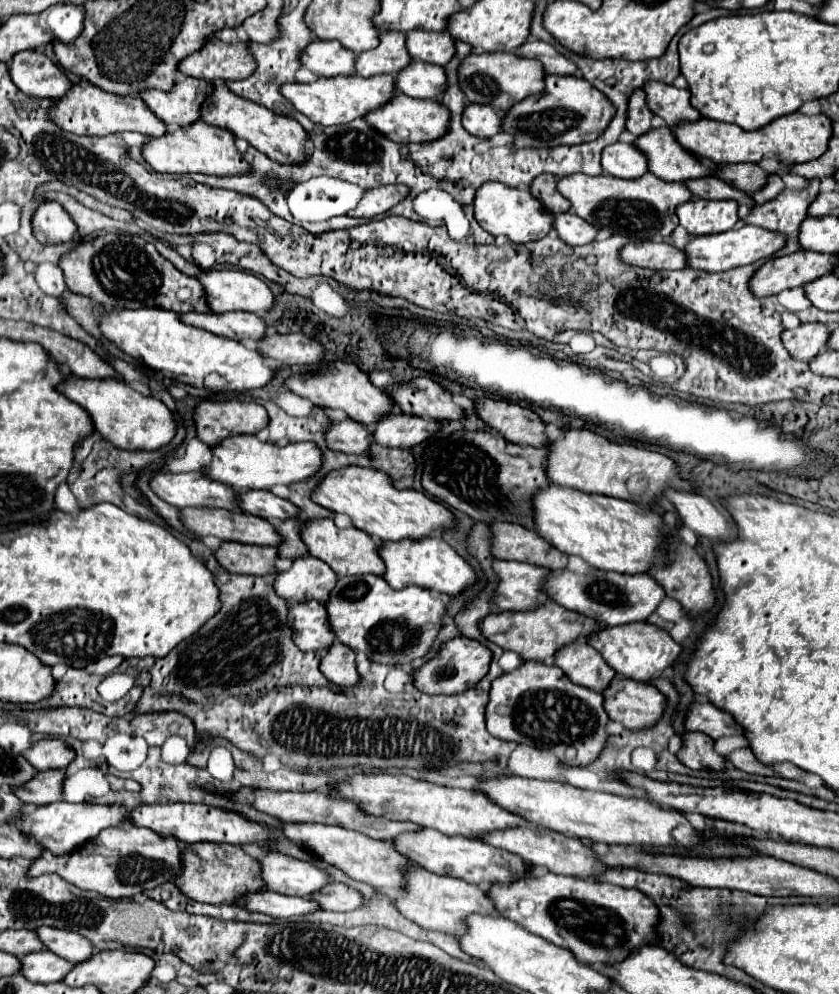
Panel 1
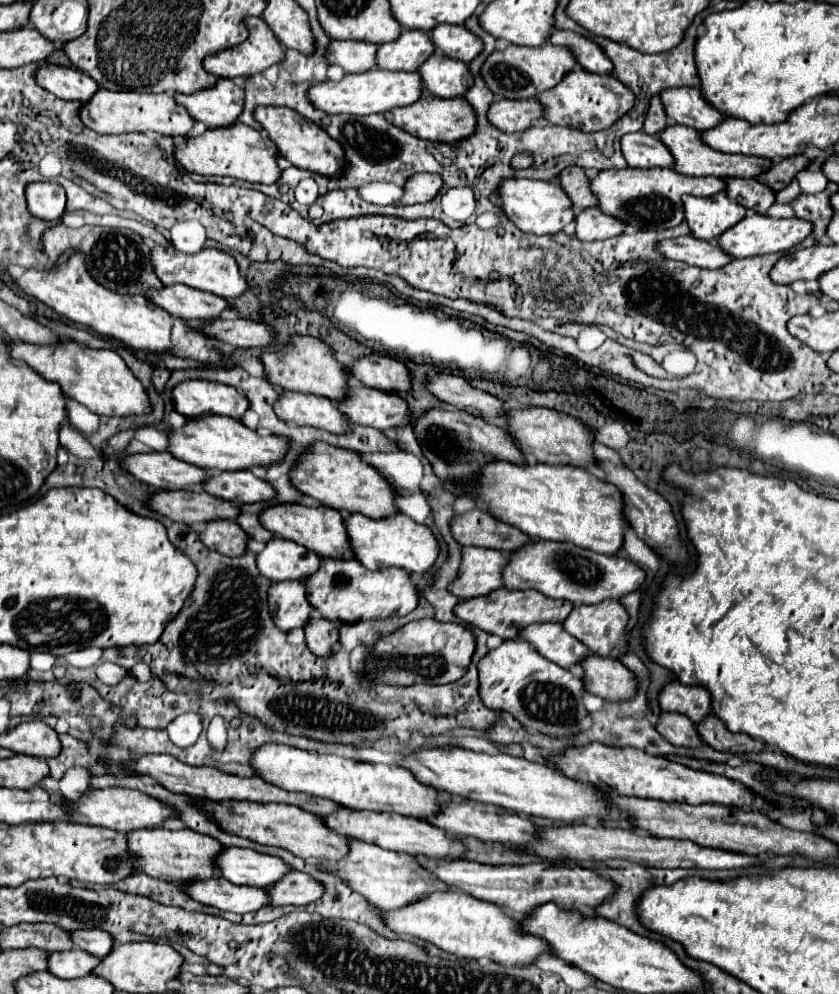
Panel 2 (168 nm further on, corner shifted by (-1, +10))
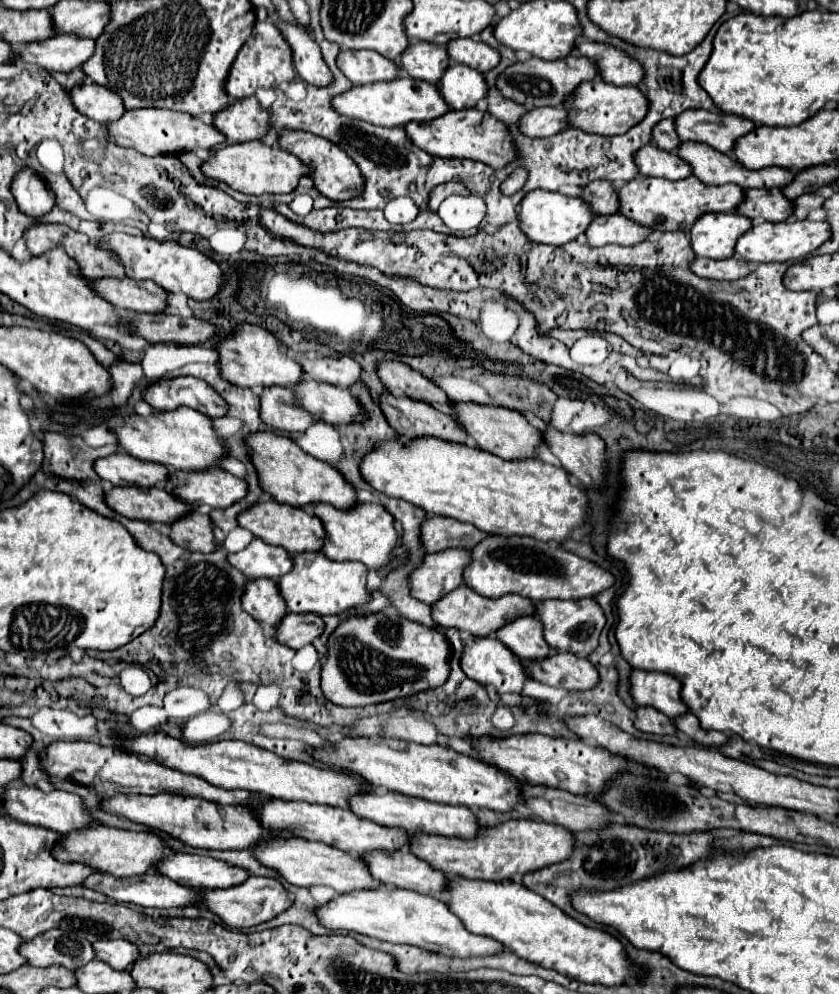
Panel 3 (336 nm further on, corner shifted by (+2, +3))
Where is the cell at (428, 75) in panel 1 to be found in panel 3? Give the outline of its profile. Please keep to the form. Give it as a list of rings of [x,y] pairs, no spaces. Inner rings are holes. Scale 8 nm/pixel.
[[[452,64],[440,78],[438,86],[442,98],[454,110],[476,108],[476,104],[488,96],[488,84],[484,80],[484,74],[464,64]]]

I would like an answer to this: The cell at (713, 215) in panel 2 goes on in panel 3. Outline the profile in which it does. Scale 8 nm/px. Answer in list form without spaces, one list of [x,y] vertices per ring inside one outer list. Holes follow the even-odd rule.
[[[704,214],[692,226],[692,250],[702,258],[732,258],[736,240],[750,228],[752,220],[742,214]]]

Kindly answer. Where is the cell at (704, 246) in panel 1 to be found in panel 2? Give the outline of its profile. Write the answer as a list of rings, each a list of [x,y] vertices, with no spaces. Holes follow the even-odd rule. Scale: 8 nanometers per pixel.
[[[757,213],[753,217],[743,217],[735,227],[719,235],[717,243],[719,247],[723,247],[723,251],[733,255],[733,259],[737,259],[737,257],[755,257],[755,255],[765,255],[765,253],[775,253],[775,251],[787,251],[799,245],[809,233],[811,233],[811,223],[803,219],[797,219],[797,217],[773,219],[773,217]]]

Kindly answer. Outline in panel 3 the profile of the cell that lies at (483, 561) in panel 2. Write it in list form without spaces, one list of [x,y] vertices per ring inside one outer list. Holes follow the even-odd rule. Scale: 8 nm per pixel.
[[[448,548],[442,552],[426,554],[418,568],[408,576],[410,594],[426,604],[432,604],[464,584],[462,570],[470,562],[464,548]]]

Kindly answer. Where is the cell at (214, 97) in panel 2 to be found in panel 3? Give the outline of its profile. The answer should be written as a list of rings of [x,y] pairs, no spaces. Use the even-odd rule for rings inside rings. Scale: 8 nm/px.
[[[252,96],[234,100],[234,104],[224,110],[224,114],[216,114],[214,126],[234,142],[262,140],[270,128],[270,114],[260,108],[260,102]]]

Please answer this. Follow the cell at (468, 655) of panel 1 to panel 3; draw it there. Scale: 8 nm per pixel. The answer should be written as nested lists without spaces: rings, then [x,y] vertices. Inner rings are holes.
[[[384,612],[368,616],[348,616],[328,638],[328,658],[322,662],[320,684],[324,698],[336,706],[366,706],[378,704],[394,698],[406,698],[422,690],[442,686],[448,680],[450,648],[446,638],[418,622],[412,622],[404,616],[386,616]]]

